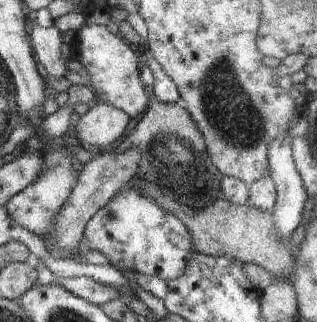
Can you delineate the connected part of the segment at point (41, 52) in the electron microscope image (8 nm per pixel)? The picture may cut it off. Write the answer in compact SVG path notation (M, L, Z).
M29 22L28 28L34 56L44 75L59 80L65 78L68 60L61 57L62 34L55 26L45 28Z

